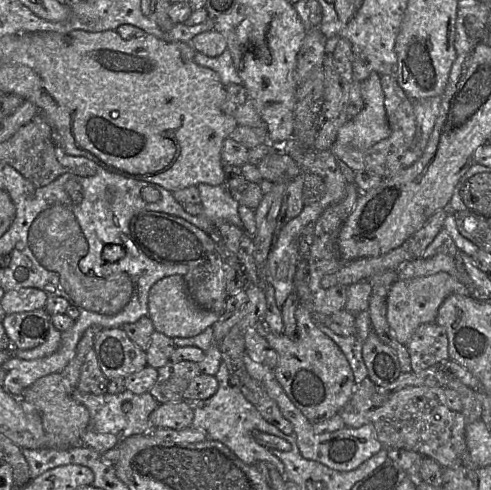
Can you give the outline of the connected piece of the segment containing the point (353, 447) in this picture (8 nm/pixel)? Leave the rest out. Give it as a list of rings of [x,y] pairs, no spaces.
[[[248,353],[244,355],[243,360],[249,375],[264,386],[268,395],[277,403],[282,415],[292,423],[299,451],[305,459],[320,462],[340,472],[346,472],[355,470],[384,448],[374,429],[367,425],[359,428],[345,426],[335,432],[316,434],[313,430],[313,424],[293,404],[276,380],[273,369],[262,364]]]

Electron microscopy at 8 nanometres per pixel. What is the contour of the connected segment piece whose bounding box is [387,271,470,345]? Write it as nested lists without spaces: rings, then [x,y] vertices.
[[[444,271],[397,280],[387,296],[387,321],[398,342],[406,345],[420,325],[435,322],[439,307],[451,294],[470,296],[468,288],[458,278]]]

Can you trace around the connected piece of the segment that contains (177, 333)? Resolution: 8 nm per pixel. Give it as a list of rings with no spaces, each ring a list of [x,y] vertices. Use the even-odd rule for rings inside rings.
[[[182,275],[164,277],[154,283],[148,295],[148,315],[154,329],[170,338],[193,337],[212,326],[219,314],[199,307],[191,298]]]

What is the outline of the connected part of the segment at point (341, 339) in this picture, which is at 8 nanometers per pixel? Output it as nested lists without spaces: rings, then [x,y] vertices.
[[[314,317],[313,319],[321,331],[331,338],[344,353],[353,371],[356,385],[360,384],[368,376],[368,370],[362,356],[363,342],[365,340],[360,340],[357,335],[337,335],[327,326],[319,323]]]

